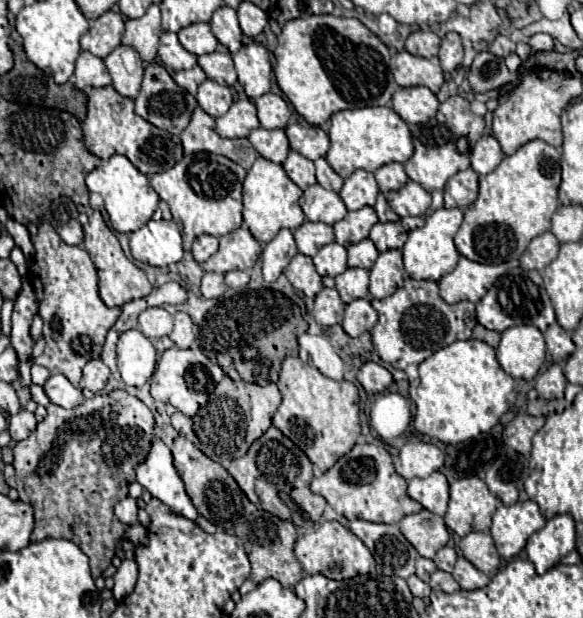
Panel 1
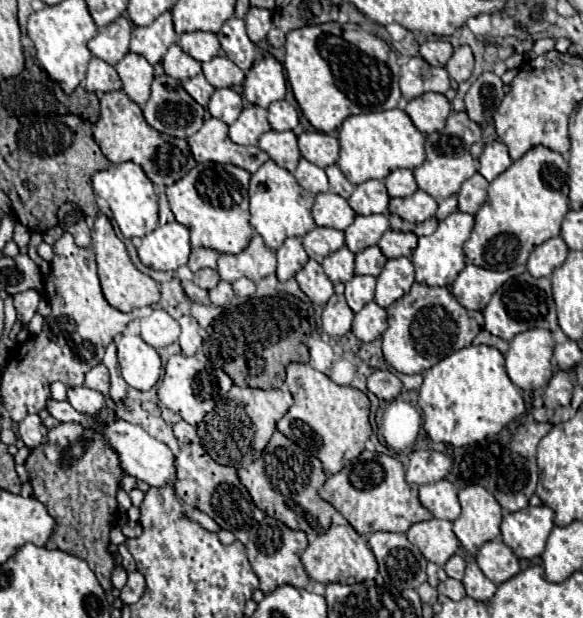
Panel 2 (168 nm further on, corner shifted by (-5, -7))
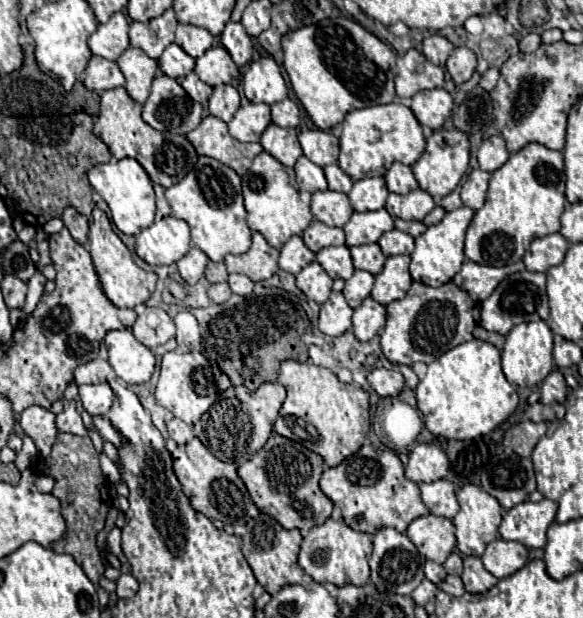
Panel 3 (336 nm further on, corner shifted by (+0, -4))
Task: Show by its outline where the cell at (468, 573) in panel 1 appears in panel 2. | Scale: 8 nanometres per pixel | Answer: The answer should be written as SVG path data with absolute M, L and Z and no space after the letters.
M477 562L467 564L463 586L467 590L467 596L471 596L475 600L489 600L497 590L497 586L479 570Z

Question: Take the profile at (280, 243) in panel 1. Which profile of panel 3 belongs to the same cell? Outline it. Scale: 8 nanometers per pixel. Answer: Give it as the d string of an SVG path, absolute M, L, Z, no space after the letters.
M296 235L292 237L288 243L284 243L284 247L280 249L280 259L278 265L280 269L288 271L288 273L298 273L302 267L306 267L310 261L314 261L314 253L304 245L304 241Z

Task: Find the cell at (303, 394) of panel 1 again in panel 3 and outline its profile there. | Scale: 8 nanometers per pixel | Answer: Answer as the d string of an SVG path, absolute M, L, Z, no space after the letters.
M282 361L278 381L288 391L274 423L278 435L306 445L306 449L318 453L328 467L336 467L362 447L370 429L368 393L364 389L338 381L330 369L298 361Z

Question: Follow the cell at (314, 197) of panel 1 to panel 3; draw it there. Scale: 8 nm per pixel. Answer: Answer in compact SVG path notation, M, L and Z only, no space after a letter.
M316 191L312 193L312 215L330 225L330 227L342 227L350 217L354 209L344 193L336 191Z

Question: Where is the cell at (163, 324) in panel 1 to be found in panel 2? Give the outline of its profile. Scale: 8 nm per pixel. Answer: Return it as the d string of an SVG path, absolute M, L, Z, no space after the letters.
M151 310L141 320L141 338L153 346L169 346L179 338L179 322L171 318L165 310Z

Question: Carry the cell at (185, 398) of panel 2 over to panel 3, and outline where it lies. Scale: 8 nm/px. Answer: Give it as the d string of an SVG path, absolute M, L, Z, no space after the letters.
M170 351L170 353L164 353L162 365L160 365L160 379L158 379L158 385L156 385L156 401L158 401L158 405L170 409L174 413L174 417L192 425L216 401L216 395L208 391L210 381L212 381L210 365L200 351L190 351L190 353Z

